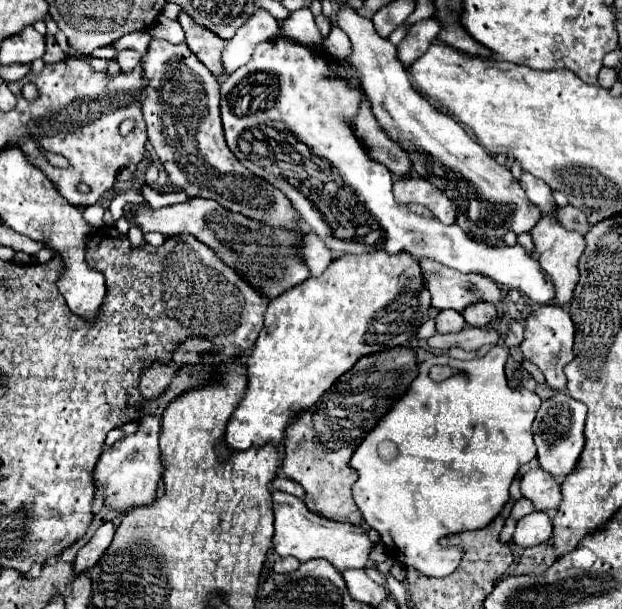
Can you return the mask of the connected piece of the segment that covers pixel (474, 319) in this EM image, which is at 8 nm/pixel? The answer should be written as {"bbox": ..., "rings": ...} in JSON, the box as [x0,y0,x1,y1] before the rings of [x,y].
{"bbox":[460,303,496,327],"rings":[[[472,303],[464,311],[460,311],[464,321],[472,327],[486,327],[496,317],[496,307],[492,303]]]}

